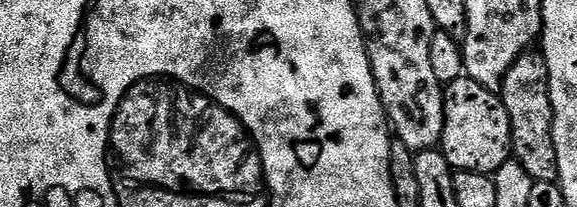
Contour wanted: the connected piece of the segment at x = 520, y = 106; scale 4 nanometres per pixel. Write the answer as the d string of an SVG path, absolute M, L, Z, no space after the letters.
M527 51L518 57L516 63L502 80L501 99L510 116L510 144L512 157L528 171L533 181L558 180L556 147L554 146L554 112L550 98L548 63L541 52Z

